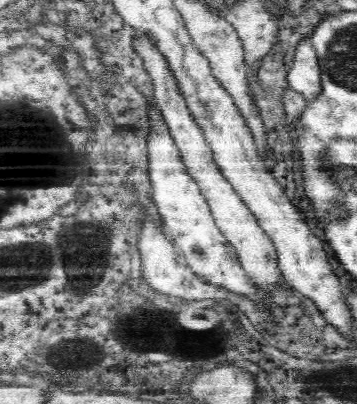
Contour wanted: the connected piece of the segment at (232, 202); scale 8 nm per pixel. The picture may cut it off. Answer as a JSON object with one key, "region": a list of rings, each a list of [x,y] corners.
{"region":[[[141,35],[140,41],[136,41],[134,44],[144,58],[146,71],[150,72],[152,80],[154,80],[154,90],[157,94],[163,123],[178,148],[188,175],[198,184],[201,196],[207,201],[215,226],[221,231],[227,243],[236,250],[247,277],[256,281],[263,289],[270,289],[272,285],[276,285],[282,279],[279,271],[277,271],[277,255],[270,238],[259,227],[255,217],[251,215],[251,211],[243,204],[243,201],[237,197],[234,188],[223,179],[222,174],[215,167],[202,134],[195,127],[195,123],[187,112],[186,104],[183,103],[184,100],[180,98],[178,90],[175,89],[175,81],[171,79],[171,73],[167,69],[163,57],[159,56],[159,53],[155,51],[153,45],[144,35]]]}

